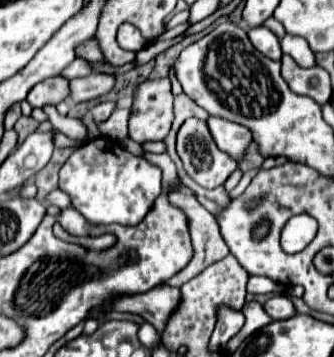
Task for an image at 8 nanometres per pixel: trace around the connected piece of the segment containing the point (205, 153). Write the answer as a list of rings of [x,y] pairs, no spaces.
[[[186,119],[176,135],[176,151],[186,173],[202,187],[214,189],[224,185],[230,173],[238,167],[232,157],[226,157],[216,145],[204,119]]]

